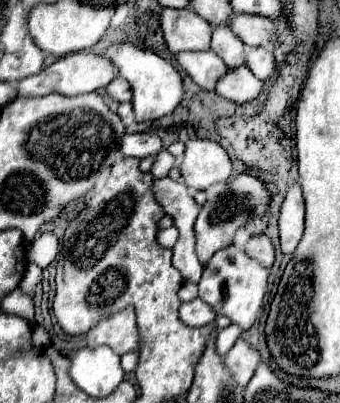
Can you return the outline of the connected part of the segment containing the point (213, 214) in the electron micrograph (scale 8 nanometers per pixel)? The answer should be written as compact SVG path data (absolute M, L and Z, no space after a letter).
M240 173L238 177L234 177L230 181L228 187L234 187L234 189L244 189L244 193L224 193L222 197L218 197L216 201L206 201L202 205L202 211L196 219L196 225L194 225L194 233L196 233L196 255L198 255L198 261L202 265L208 263L208 259L222 247L230 245L232 239L234 239L234 233L240 229L240 227L246 227L246 223L252 219L252 217L264 217L268 213L268 207L270 207L270 191L266 189L266 185L262 183L262 179L254 177L254 175L246 175L246 173Z

